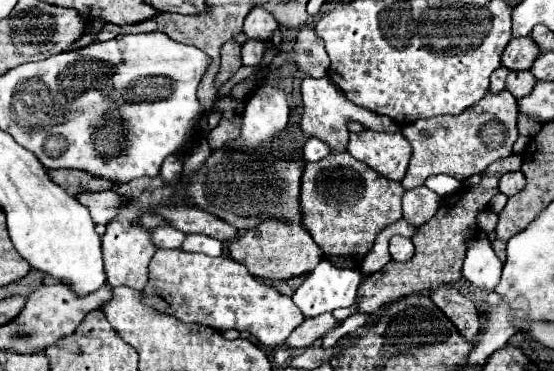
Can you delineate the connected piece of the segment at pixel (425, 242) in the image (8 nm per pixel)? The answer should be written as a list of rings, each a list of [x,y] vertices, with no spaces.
[[[513,153],[501,161],[491,163],[487,171],[483,171],[479,185],[459,189],[459,193],[445,197],[441,201],[439,211],[425,225],[421,225],[417,233],[413,235],[413,243],[415,243],[413,259],[405,263],[389,261],[381,271],[367,275],[367,279],[363,281],[357,293],[359,297],[357,311],[371,315],[379,311],[383,305],[389,305],[405,295],[411,295],[417,291],[429,291],[439,285],[457,283],[463,277],[461,267],[463,267],[463,257],[467,253],[467,241],[471,241],[471,237],[477,237],[481,231],[477,225],[477,215],[489,209],[489,201],[499,193],[499,177],[509,171],[519,171],[521,165],[523,165],[521,155]]]

